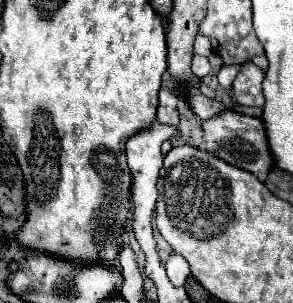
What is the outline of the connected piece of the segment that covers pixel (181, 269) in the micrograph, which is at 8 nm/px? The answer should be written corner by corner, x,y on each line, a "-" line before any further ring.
172,252
172,254
164,260
164,268
166,268
166,274
168,274
168,278
170,278
170,282
172,282
174,286
184,286
184,280
188,278
190,268
188,268
188,262
186,262
180,254

